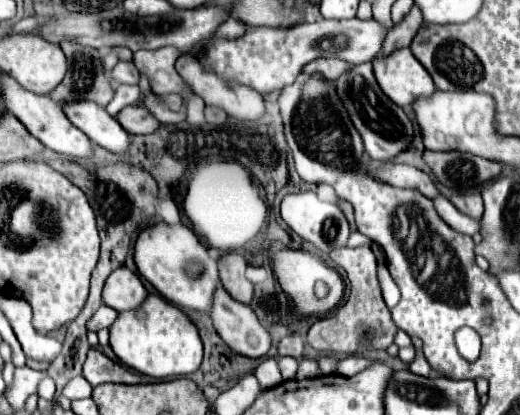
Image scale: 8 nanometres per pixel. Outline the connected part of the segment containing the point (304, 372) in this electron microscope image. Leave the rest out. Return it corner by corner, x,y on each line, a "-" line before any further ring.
304,359
300,361
300,369
298,369
298,379
314,379
320,375
320,369
318,369
318,363
314,359

